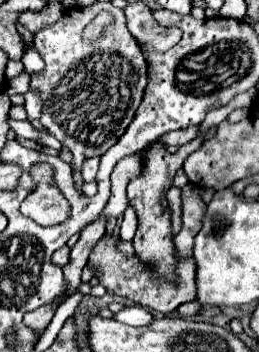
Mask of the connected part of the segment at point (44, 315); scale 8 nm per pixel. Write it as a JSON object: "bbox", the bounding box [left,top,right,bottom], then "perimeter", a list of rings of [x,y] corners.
{"bbox":[24,302,58,334],"perimeter":[[[52,302],[52,306],[40,306],[38,310],[32,310],[32,312],[26,312],[24,314],[24,324],[30,326],[34,330],[34,334],[42,334],[44,328],[50,324],[54,312],[58,310],[58,304]]]}

